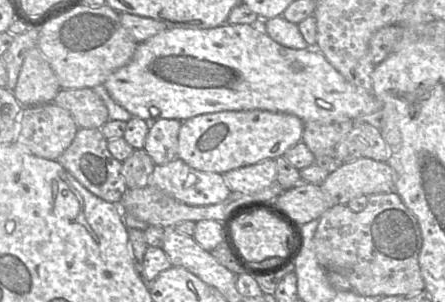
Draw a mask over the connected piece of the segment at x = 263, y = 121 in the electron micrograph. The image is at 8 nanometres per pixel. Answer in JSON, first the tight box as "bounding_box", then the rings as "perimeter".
{"bounding_box":[177,110,305,174],"perimeter":[[[265,110],[220,111],[201,114],[181,122],[177,158],[199,171],[219,174],[257,164],[263,160],[283,157],[290,148],[302,141],[305,129],[305,122],[293,114]]]}

